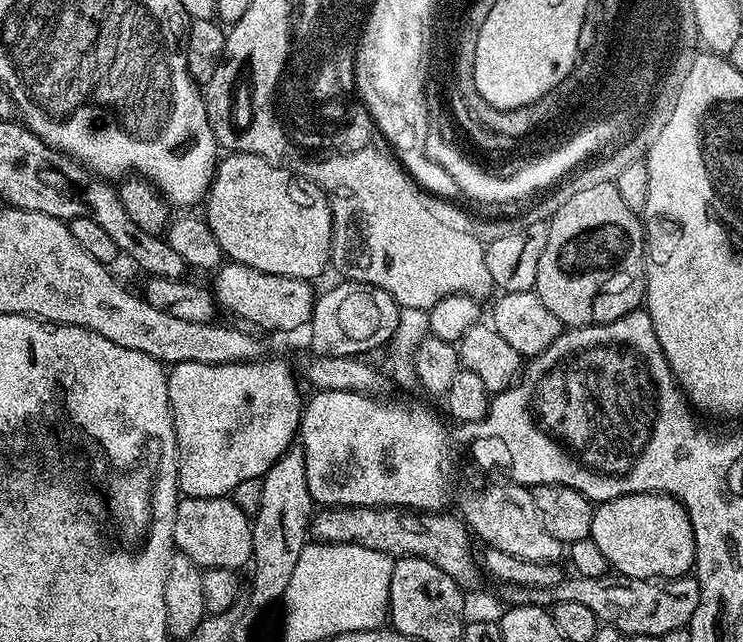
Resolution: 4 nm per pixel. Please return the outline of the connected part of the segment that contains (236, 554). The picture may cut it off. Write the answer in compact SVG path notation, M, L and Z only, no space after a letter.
M184 496L179 501L174 522L175 551L190 558L201 569L230 568L240 570L252 558L252 520L228 496L194 498Z

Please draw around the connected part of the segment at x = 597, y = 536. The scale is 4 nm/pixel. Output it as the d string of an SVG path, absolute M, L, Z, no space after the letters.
M643 492L626 494L622 498L601 500L595 505L592 514L592 535L590 537L606 554L609 569L619 575L638 578L639 580L665 580L675 576L687 576L693 571L696 562L696 543L694 530L686 509L672 496L661 492Z

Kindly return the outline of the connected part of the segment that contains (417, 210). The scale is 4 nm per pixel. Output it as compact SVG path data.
M369 146L356 153L332 154L310 172L311 179L328 196L332 211L331 267L341 272L344 280L357 280L378 286L390 294L401 308L429 310L452 293L483 298L494 292L490 270L486 270L485 245L466 234L455 223L443 220L431 208L430 197L405 171L403 163L388 164L388 156L376 146Z

